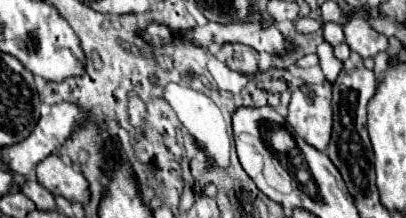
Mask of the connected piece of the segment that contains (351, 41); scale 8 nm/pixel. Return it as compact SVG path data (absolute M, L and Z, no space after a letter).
M353 17L343 25L345 41L351 47L351 51L365 57L375 57L379 51L387 51L389 41L385 35L373 31L361 17Z

